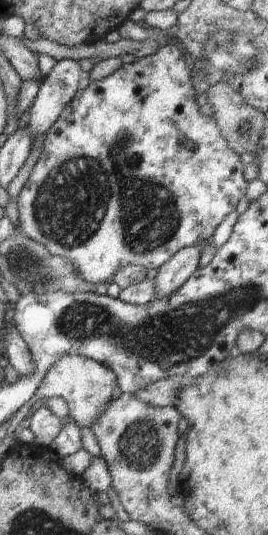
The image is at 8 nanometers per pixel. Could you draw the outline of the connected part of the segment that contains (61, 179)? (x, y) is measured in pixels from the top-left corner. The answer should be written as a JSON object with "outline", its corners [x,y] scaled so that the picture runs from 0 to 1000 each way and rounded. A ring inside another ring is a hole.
{"outline":[[[657,80],[597,88],[560,105],[459,120],[414,140],[340,151],[313,168],[287,168],[269,187],[231,204],[213,226],[172,249],[160,282],[131,305],[101,340],[60,376],[82,434],[127,452],[160,456],[201,479],[243,482],[272,493],[284,508],[332,531],[414,529],[425,510],[478,495],[530,495],[545,505],[601,499],[660,469],[731,454],[772,450],[810,422],[881,391],[892,374],[918,364],[925,338],[907,333],[910,308],[899,295],[847,271],[806,226],[754,211],[735,196],[716,161],[720,136],[683,92]]]}

